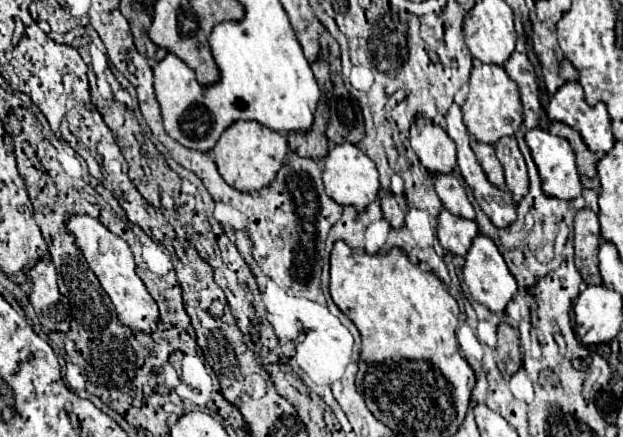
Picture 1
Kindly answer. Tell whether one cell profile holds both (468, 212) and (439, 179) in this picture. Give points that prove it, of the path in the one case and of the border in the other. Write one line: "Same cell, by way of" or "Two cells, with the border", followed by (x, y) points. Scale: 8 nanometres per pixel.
Same cell, by way of (451, 197)

